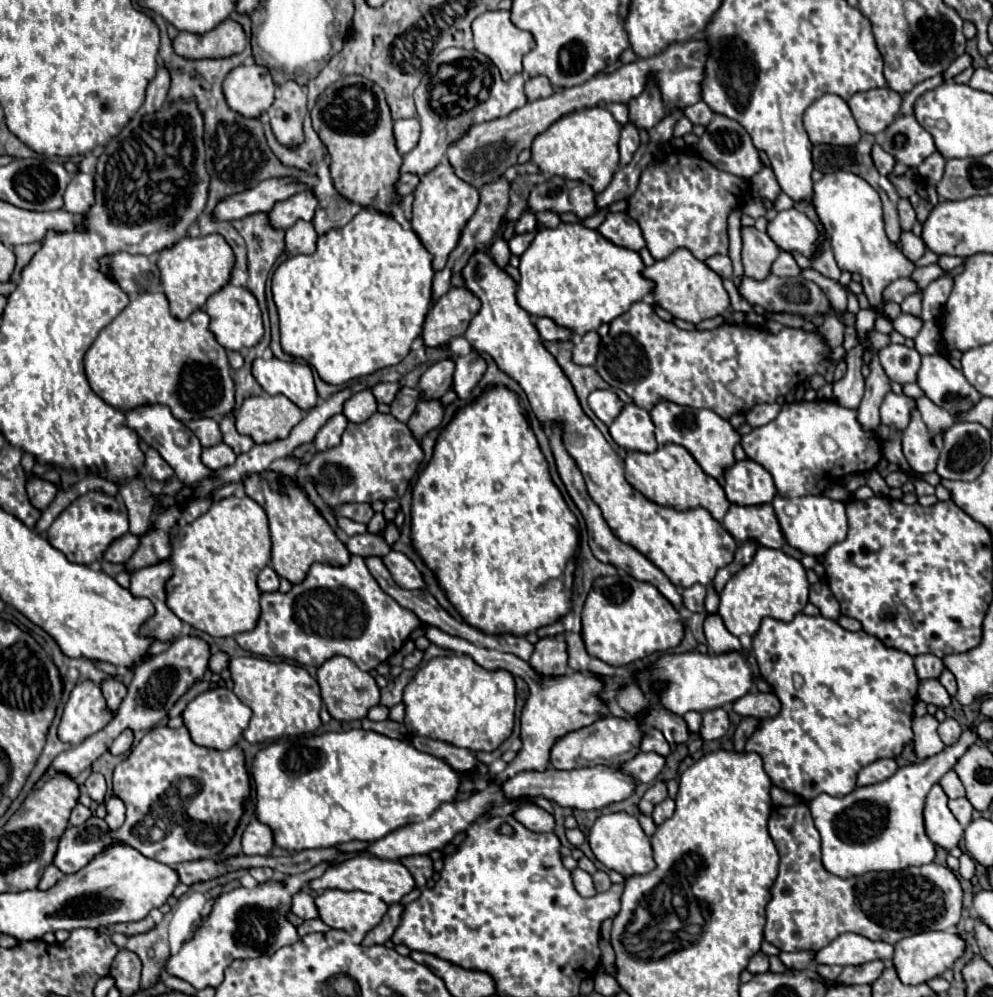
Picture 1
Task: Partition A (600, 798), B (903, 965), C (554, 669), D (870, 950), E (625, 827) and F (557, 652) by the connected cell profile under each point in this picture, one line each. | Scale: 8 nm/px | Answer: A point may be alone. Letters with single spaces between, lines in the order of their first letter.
A
B
C F
D
E

